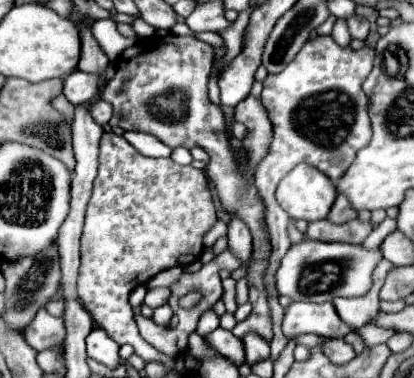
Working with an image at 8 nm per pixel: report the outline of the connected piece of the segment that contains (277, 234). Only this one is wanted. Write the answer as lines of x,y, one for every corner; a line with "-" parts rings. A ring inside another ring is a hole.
316,36
308,40
296,58
276,76
268,74
262,90
262,104
270,114
274,126
274,138
268,156
256,168
256,190
260,200
266,206
266,222
270,228
272,256
264,274
264,288
268,290
268,306
274,324
274,340
270,342
272,354
270,360
276,362
290,342
282,332
284,308
278,304
276,290
276,270
290,248
286,234
288,214
280,208
274,198
278,182
300,162
308,162
324,172
332,182
340,180
344,172
356,158
356,152
370,142
372,126
368,118
368,98
362,92
362,82
370,74
374,62
374,48
352,50
350,46
342,48
334,42
332,36

